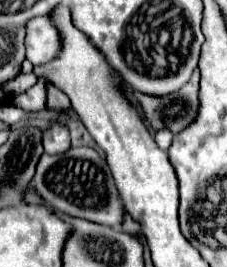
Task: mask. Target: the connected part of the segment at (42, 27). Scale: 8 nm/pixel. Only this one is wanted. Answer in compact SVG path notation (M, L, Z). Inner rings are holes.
M35 17L27 23L27 59L33 65L45 65L59 55L61 33L49 17Z

